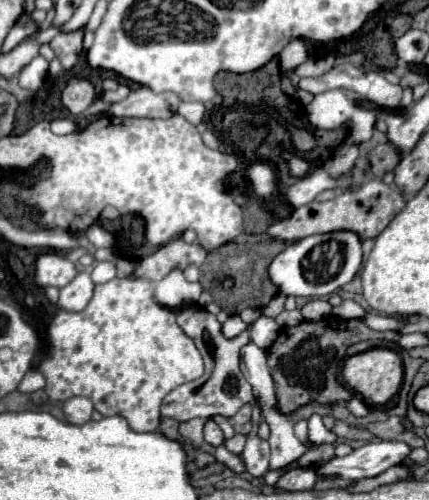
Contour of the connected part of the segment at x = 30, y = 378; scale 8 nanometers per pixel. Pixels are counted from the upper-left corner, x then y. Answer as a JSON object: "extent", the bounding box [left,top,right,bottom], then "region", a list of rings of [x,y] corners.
{"extent":[18,369,46,393],"region":[[[30,369],[30,371],[24,375],[24,379],[22,379],[22,383],[18,385],[18,389],[20,389],[22,393],[32,393],[32,391],[44,389],[44,385],[46,385],[46,377],[44,377],[38,369]]]}

